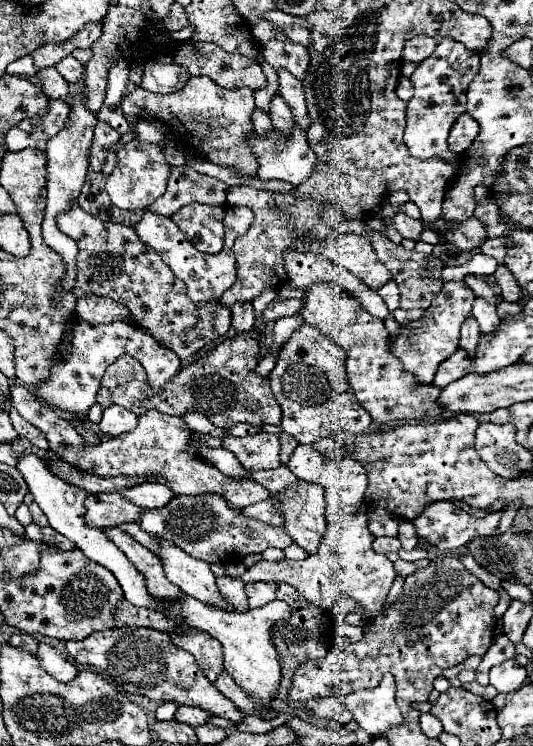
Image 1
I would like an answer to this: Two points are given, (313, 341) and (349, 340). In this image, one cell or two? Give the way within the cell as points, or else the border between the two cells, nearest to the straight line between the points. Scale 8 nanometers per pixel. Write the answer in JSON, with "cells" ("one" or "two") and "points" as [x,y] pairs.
{"cells":"two","points":[[303,323],[317,328],[322,334],[334,340],[340,348],[346,351],[348,382],[352,390],[354,390],[358,402],[371,417]]}

